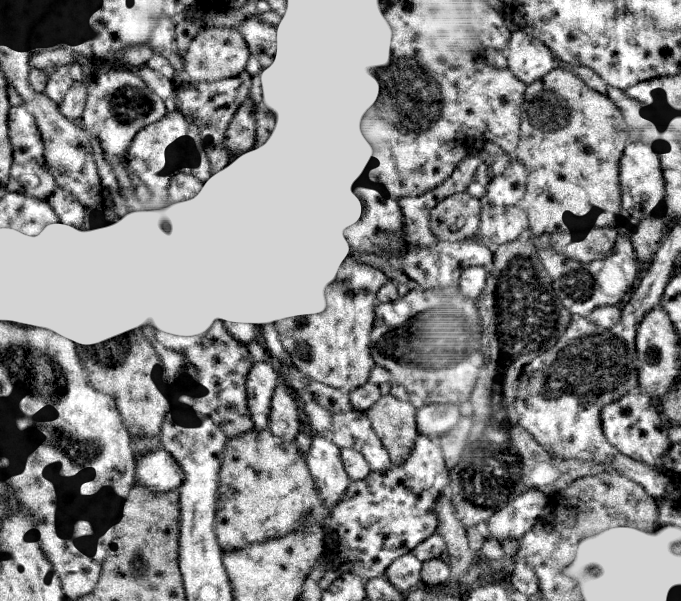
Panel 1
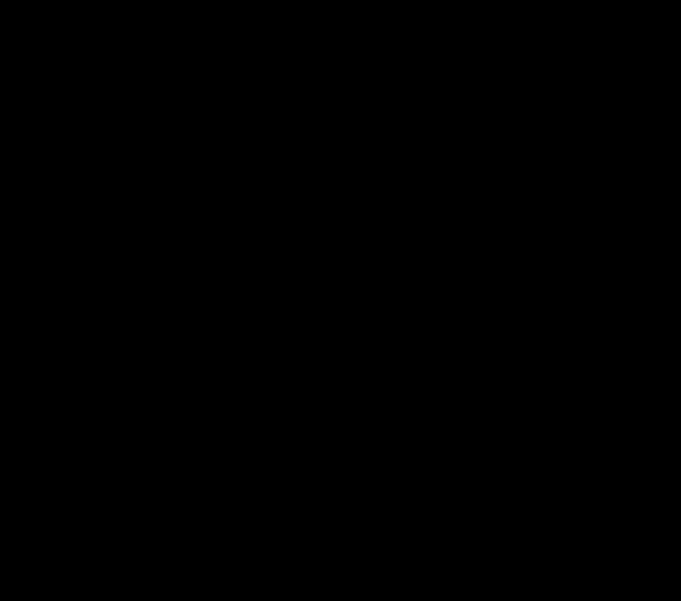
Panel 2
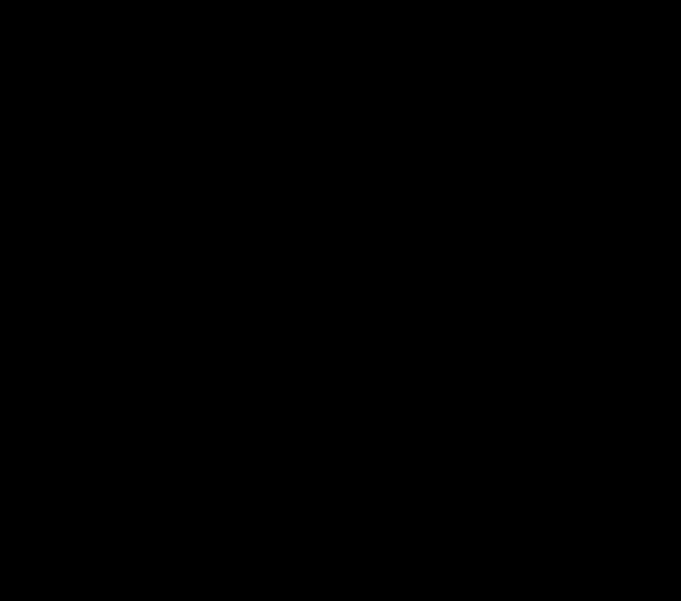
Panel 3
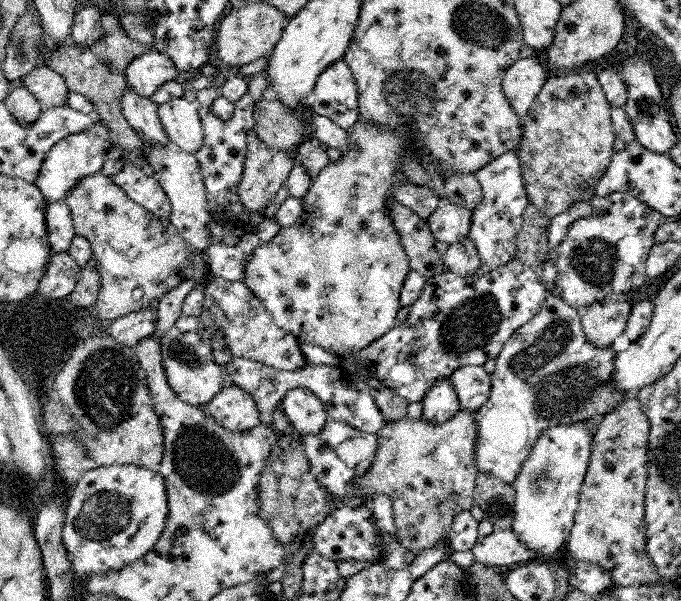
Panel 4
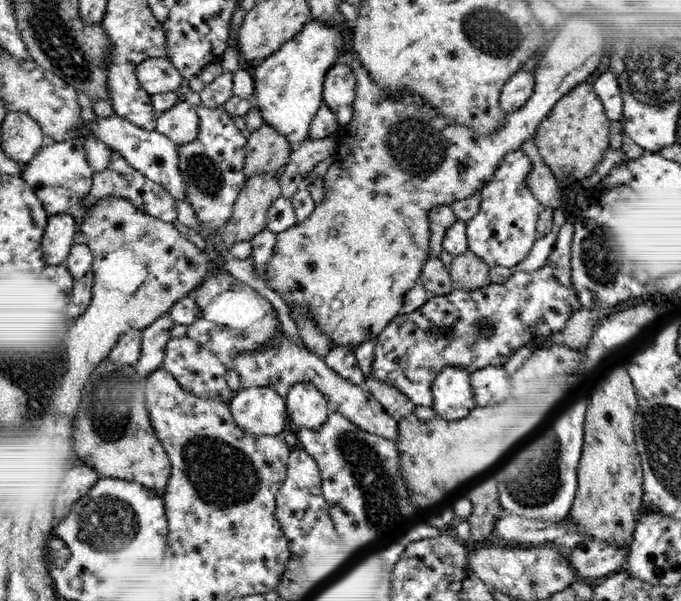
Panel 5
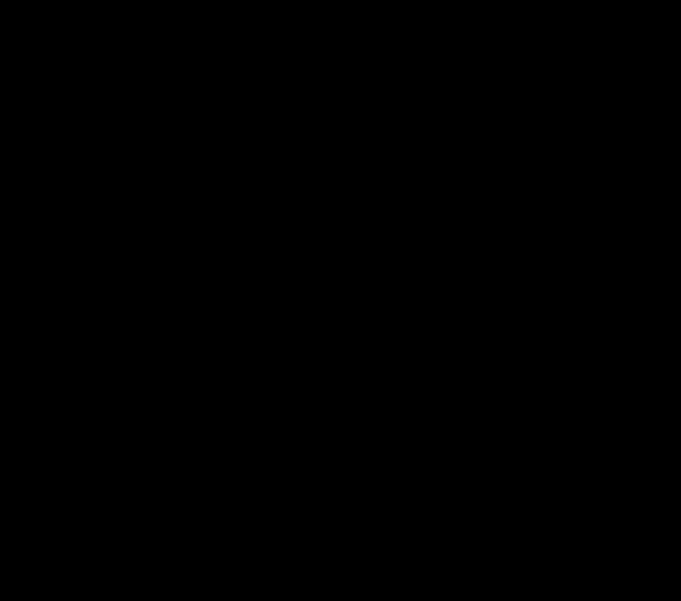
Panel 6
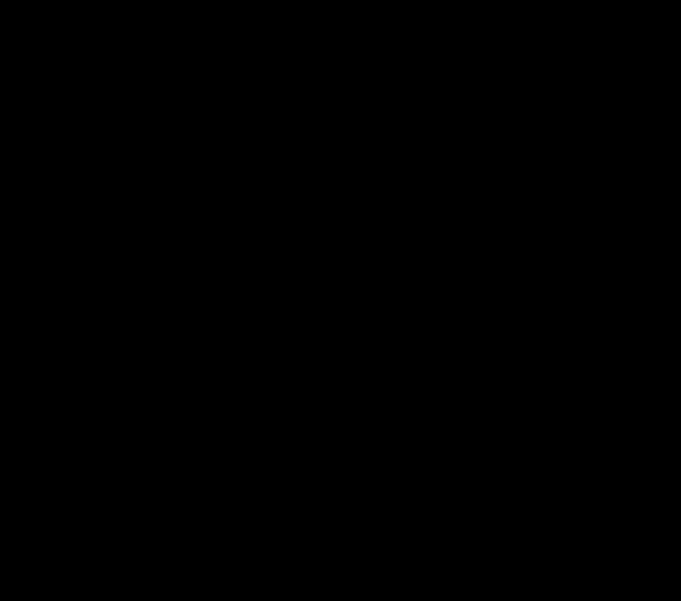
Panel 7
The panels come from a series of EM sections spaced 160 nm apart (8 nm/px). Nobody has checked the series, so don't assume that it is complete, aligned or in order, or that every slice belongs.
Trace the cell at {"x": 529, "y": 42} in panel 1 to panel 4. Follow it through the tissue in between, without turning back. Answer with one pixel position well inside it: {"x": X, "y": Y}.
{"x": 525, "y": 79}

